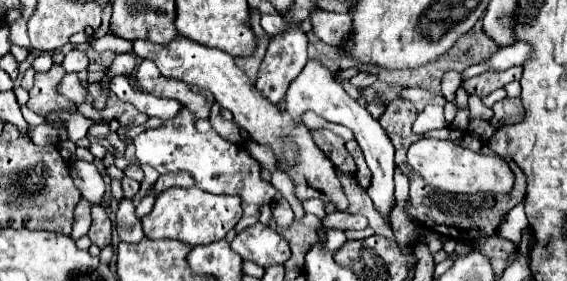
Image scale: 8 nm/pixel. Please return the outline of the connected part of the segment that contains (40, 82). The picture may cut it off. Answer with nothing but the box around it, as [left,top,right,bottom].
[28,64,76,116]

